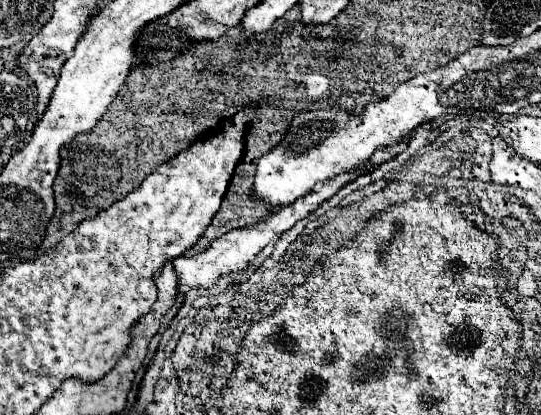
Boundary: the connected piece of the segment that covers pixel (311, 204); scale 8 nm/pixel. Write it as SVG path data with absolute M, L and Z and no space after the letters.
M347 171L347 175L339 175L339 179L331 179L331 183L323 183L323 187L311 191L309 195L303 195L303 199L297 199L295 203L283 207L283 211L277 211L275 215L269 215L265 219L261 219L259 223L251 225L251 227L245 227L245 229L235 229L235 231L229 231L225 235L221 235L219 239L215 239L211 243L211 247L199 255L193 255L193 257L177 257L173 259L175 263L175 271L179 275L179 281L189 285L189 287L211 287L223 273L229 273L229 271L243 271L247 269L247 263L251 263L259 251L269 245L273 239L277 239L283 231L291 229L297 221L305 219L309 213L313 213L321 203L325 203L327 199L331 199L341 187L345 187L347 183L351 183L353 179L357 179L359 175L355 175L353 171Z

